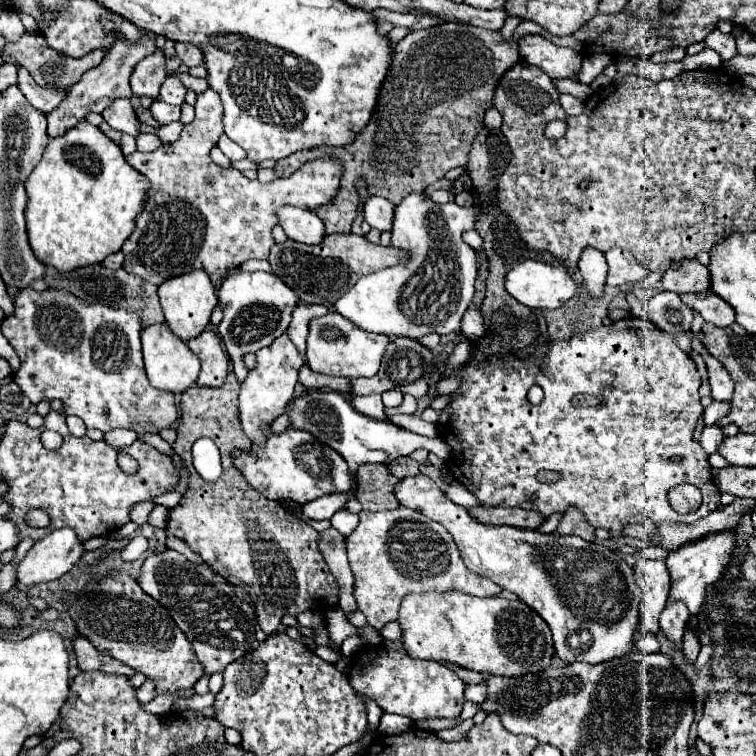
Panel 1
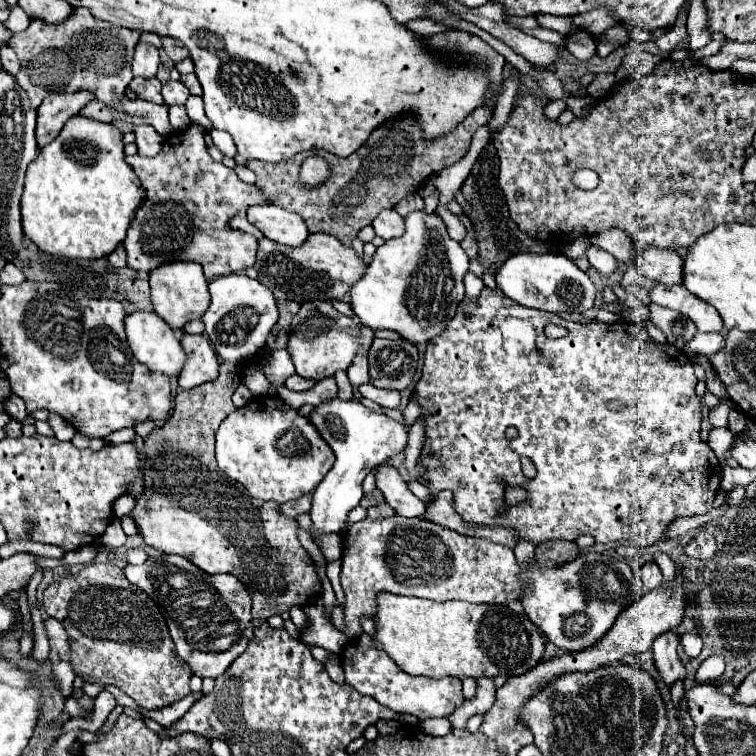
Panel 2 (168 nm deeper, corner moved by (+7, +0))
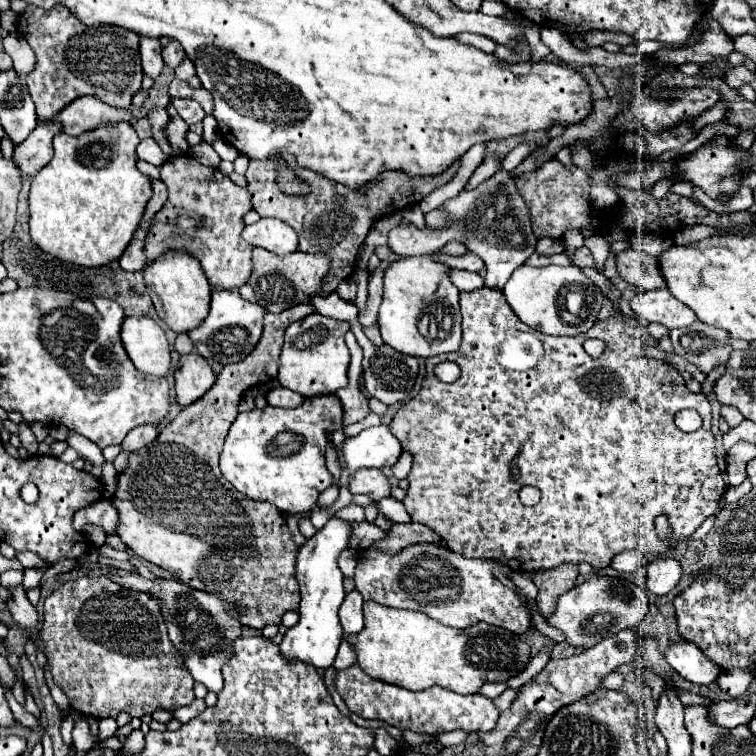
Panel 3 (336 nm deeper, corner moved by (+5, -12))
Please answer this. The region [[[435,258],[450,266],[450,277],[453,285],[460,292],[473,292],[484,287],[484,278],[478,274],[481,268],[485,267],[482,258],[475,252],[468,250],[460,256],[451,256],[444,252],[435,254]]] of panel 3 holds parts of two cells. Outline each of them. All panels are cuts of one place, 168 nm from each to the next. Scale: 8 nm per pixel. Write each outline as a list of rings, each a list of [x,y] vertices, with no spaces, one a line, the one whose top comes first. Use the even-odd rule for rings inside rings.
[[[468,249],[465,254],[460,256],[451,256],[440,252],[435,254],[435,258],[450,266],[450,269],[466,270],[466,272],[479,272],[481,268],[485,267],[482,258]]]
[[[450,269],[450,277],[453,285],[455,285],[460,292],[473,292],[484,287],[484,278],[478,272],[466,272],[466,270]]]

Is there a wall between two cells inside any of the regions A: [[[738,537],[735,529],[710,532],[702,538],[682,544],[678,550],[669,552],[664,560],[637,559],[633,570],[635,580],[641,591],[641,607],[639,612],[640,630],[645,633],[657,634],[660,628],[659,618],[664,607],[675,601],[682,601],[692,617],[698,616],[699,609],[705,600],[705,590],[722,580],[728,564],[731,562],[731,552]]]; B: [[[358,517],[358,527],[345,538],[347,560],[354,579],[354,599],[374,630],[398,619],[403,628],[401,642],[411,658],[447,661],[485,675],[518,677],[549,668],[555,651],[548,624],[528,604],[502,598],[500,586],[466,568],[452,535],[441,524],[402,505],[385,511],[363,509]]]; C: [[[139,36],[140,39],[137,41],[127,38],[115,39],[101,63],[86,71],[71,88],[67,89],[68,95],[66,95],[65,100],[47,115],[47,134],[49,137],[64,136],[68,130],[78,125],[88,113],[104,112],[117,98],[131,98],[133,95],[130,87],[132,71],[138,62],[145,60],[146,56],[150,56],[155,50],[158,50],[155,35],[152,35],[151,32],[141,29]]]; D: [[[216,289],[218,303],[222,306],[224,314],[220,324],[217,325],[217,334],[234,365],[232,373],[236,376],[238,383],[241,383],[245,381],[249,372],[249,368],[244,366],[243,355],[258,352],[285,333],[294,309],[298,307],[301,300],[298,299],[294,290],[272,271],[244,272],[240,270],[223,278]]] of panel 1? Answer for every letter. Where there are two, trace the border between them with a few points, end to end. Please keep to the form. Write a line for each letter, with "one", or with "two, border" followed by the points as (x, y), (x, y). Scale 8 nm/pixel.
A: two, border (665, 561), (670, 576), (670, 589), (666, 601), (668, 603)
B: two, border (499, 595), (481, 597), (460, 590), (412, 592), (400, 601), (398, 618)
C: one
D: one

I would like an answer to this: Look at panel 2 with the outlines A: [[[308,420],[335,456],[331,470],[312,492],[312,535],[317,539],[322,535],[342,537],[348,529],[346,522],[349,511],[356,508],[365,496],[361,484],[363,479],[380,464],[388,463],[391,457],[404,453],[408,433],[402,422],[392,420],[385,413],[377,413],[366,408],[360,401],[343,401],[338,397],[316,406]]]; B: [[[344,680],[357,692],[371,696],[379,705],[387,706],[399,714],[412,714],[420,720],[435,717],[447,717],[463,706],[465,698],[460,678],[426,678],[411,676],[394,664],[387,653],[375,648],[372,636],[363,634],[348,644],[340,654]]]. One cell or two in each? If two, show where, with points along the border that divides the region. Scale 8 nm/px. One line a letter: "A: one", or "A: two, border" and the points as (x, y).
A: one
B: one

